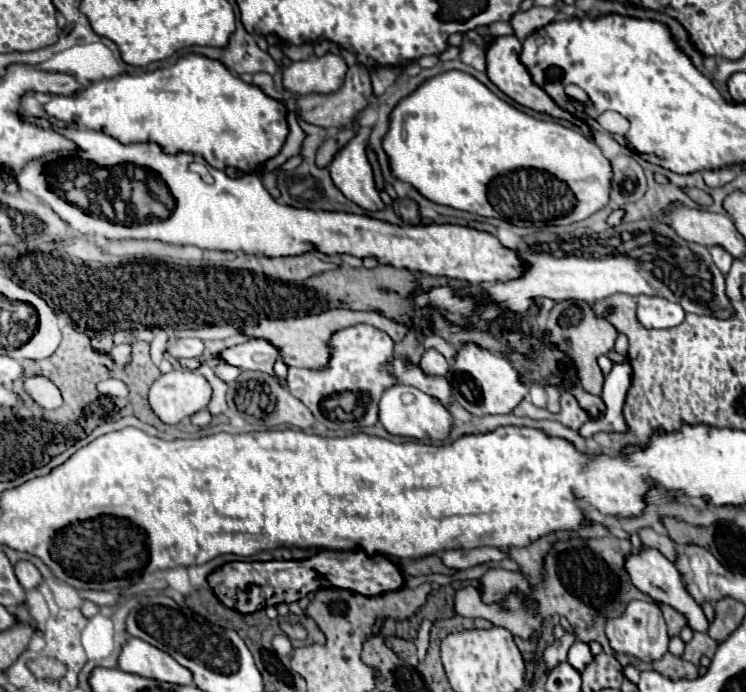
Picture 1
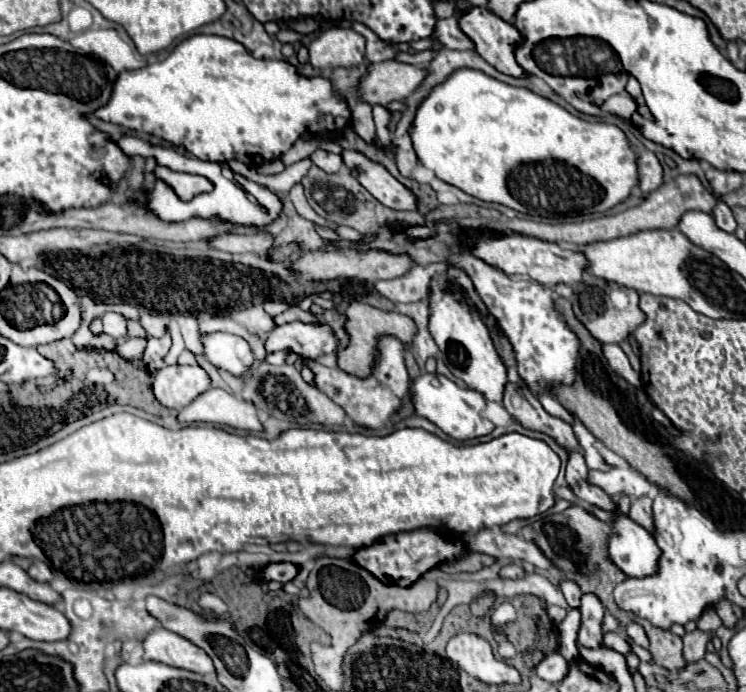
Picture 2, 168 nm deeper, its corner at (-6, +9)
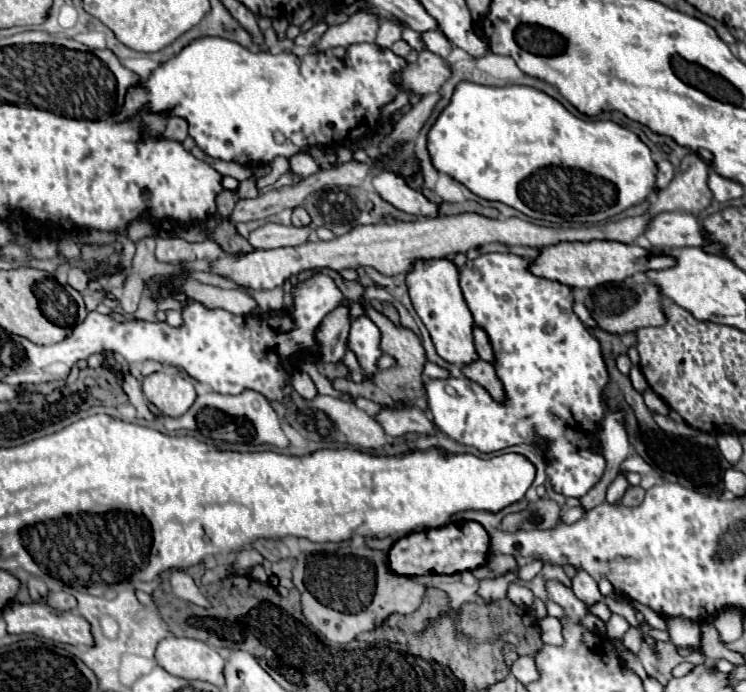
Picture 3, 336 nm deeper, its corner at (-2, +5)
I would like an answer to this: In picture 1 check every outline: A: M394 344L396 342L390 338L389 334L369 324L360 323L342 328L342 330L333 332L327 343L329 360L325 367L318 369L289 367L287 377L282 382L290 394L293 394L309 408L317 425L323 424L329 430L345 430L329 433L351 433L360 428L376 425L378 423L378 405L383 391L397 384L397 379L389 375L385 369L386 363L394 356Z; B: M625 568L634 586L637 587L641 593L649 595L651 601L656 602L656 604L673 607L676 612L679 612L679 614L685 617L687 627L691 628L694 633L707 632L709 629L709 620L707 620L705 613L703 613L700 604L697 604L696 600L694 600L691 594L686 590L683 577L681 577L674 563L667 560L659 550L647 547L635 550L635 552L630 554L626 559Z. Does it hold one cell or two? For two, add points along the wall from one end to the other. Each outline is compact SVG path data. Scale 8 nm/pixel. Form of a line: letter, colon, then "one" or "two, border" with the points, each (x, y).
A: one
B: one

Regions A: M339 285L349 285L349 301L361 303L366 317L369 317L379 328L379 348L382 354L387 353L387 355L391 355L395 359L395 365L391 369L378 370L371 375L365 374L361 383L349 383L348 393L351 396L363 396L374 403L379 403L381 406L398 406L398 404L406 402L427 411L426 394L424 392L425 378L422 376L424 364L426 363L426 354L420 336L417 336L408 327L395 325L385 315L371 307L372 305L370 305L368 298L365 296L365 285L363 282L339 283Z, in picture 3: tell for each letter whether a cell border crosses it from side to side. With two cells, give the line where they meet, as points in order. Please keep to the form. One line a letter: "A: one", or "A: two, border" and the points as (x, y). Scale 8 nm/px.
A: one

